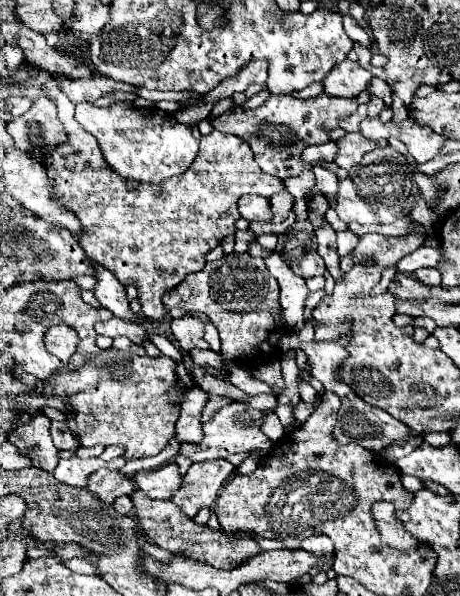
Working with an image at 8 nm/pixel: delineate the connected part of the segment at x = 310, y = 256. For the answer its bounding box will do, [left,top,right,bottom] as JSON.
[276,221,324,279]

